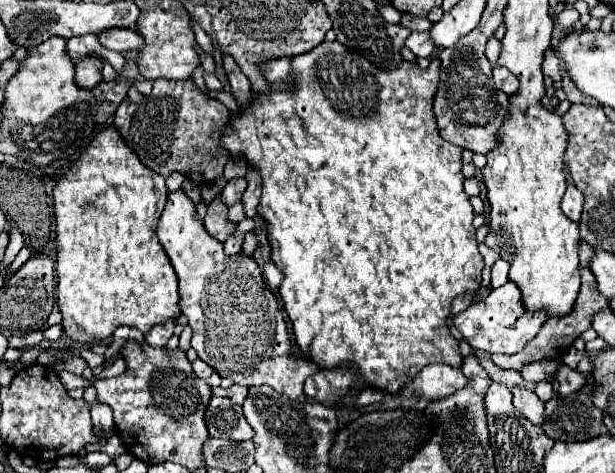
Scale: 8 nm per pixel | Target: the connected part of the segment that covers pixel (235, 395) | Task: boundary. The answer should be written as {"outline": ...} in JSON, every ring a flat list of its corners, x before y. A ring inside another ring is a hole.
{"outline":[[218,386,212,388,212,391,214,395,230,398,230,400,236,402,236,404,242,404,244,398,246,398,246,394,248,394,248,388,244,388,244,386,232,386,232,388,228,388,228,390,224,390,224,388]]}

